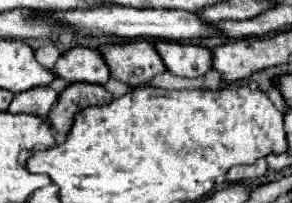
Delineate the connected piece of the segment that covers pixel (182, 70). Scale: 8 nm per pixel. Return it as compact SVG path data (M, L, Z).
M158 40L154 44L154 48L158 50L158 54L170 74L184 76L184 78L198 78L198 76L204 76L206 72L210 72L212 52L204 46Z

